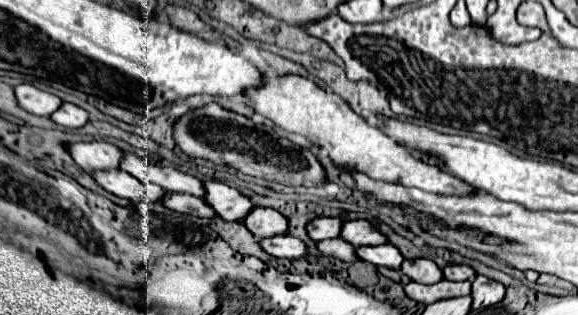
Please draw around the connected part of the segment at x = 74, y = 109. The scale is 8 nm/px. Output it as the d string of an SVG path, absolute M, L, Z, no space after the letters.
M65 102L51 118L59 126L65 126L65 128L83 128L87 124L87 120L89 120L89 114L83 108Z

